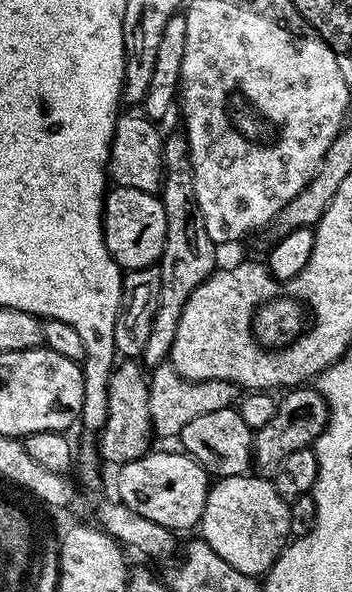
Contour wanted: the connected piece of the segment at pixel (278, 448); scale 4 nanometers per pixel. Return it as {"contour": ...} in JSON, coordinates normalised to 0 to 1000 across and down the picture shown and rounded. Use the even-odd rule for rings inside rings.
{"contour":[[[838,654],[807,662],[790,672],[781,699],[764,715],[722,726],[713,747],[722,797],[750,807],[778,807],[787,789],[798,789],[801,779],[830,762],[892,753],[895,743],[915,735],[918,723],[929,718],[932,696],[929,677],[912,669],[903,655]]]}

